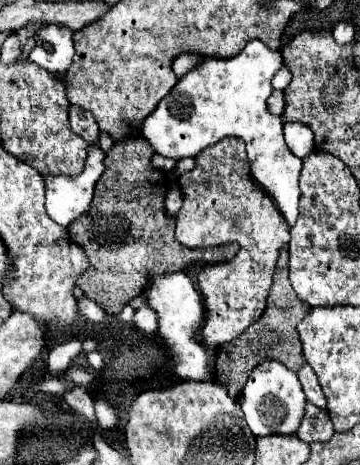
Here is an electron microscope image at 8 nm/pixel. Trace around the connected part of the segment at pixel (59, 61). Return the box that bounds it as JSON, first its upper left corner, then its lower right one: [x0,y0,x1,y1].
[30,26,74,76]

